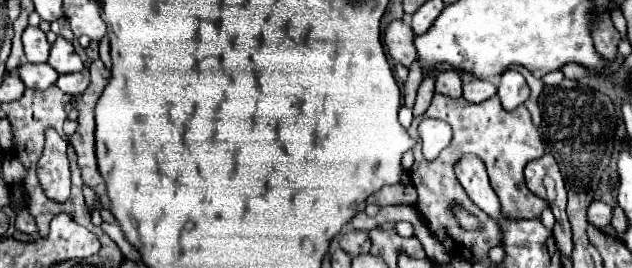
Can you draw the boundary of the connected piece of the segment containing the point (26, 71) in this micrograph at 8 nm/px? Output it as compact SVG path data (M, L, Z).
M22 63L18 67L18 75L26 87L32 89L48 89L56 83L58 73L48 63Z

